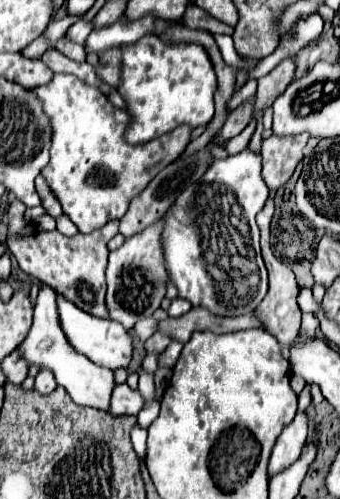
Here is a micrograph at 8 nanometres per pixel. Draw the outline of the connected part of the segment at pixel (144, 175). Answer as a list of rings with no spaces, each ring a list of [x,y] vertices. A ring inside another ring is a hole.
[[[54,74],[48,84],[34,88],[34,92],[42,100],[44,110],[52,122],[52,158],[42,170],[42,176],[46,178],[50,190],[60,202],[62,212],[76,224],[78,232],[82,234],[90,234],[110,220],[120,220],[126,214],[130,200],[134,200],[134,196],[138,196],[148,186],[148,182],[162,170],[162,152],[166,168],[170,162],[178,160],[190,144],[192,128],[186,128],[186,124],[182,124],[182,128],[174,128],[174,132],[168,132],[166,136],[160,136],[158,140],[150,140],[138,146],[126,144],[126,140],[122,140],[122,132],[126,130],[126,110],[114,108],[98,88],[82,82],[72,74]]]

